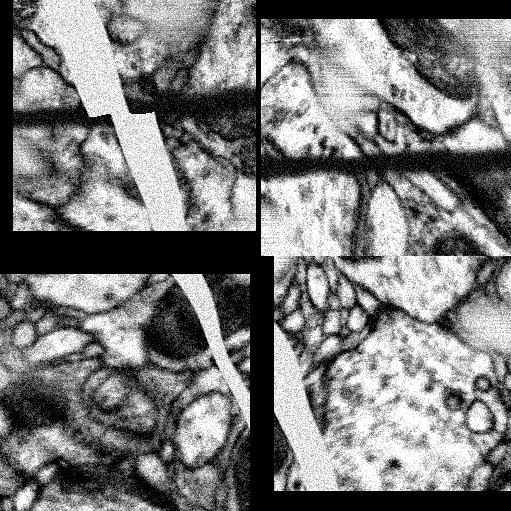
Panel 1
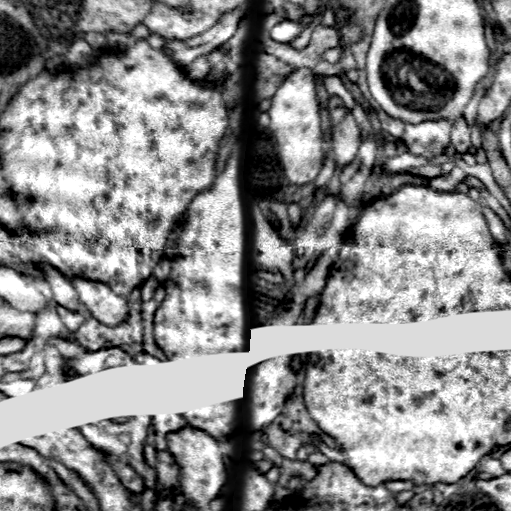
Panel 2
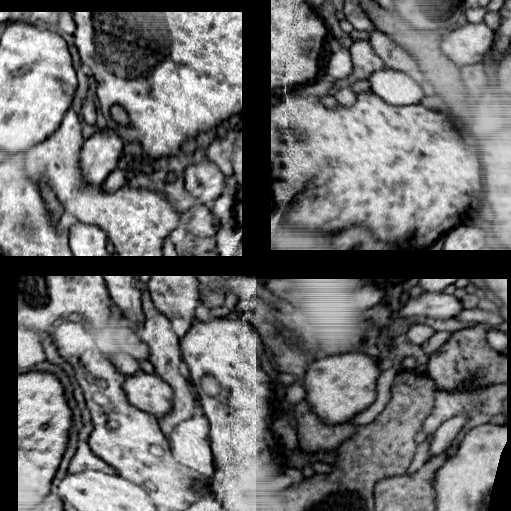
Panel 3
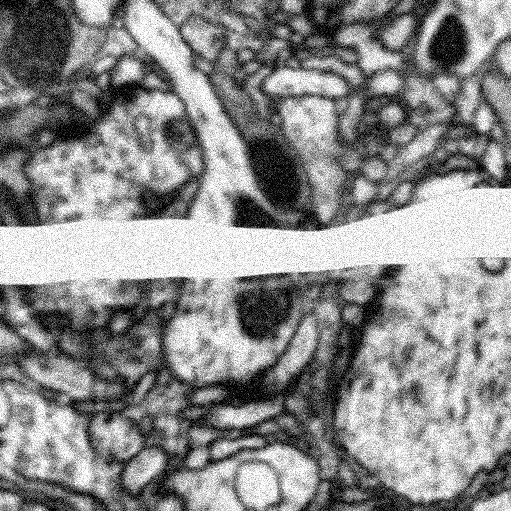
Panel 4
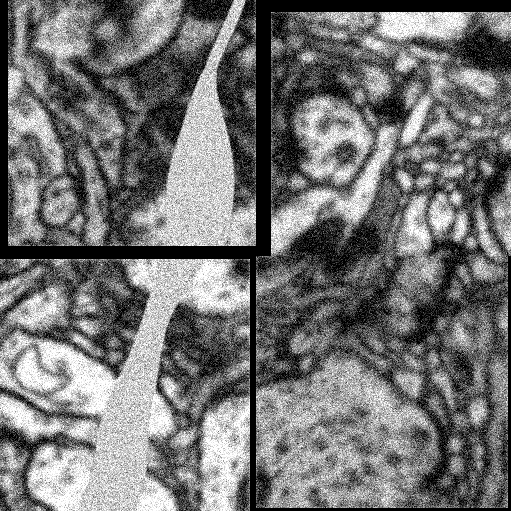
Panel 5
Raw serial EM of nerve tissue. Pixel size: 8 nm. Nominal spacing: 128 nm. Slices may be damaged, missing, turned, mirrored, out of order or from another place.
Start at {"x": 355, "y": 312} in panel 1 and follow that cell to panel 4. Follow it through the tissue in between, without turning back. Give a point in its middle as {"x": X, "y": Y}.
{"x": 290, "y": 82}

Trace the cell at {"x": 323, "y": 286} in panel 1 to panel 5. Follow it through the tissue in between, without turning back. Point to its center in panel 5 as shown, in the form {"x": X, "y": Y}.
{"x": 414, "y": 237}

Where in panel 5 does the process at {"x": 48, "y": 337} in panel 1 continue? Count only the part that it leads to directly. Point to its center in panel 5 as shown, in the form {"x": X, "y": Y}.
{"x": 487, "y": 88}

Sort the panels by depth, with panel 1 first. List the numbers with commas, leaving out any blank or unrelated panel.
1, 3, 5, 4, 2

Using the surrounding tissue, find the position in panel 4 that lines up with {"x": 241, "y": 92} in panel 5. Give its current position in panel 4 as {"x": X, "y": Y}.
{"x": 101, "y": 177}

